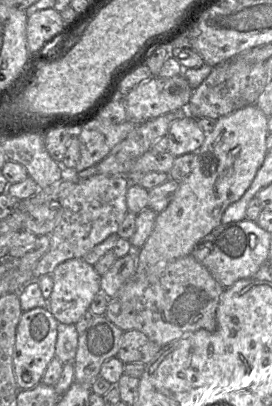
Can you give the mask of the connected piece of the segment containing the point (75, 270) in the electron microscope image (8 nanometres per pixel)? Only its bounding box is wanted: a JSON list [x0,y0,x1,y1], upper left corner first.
[48,258,100,325]

